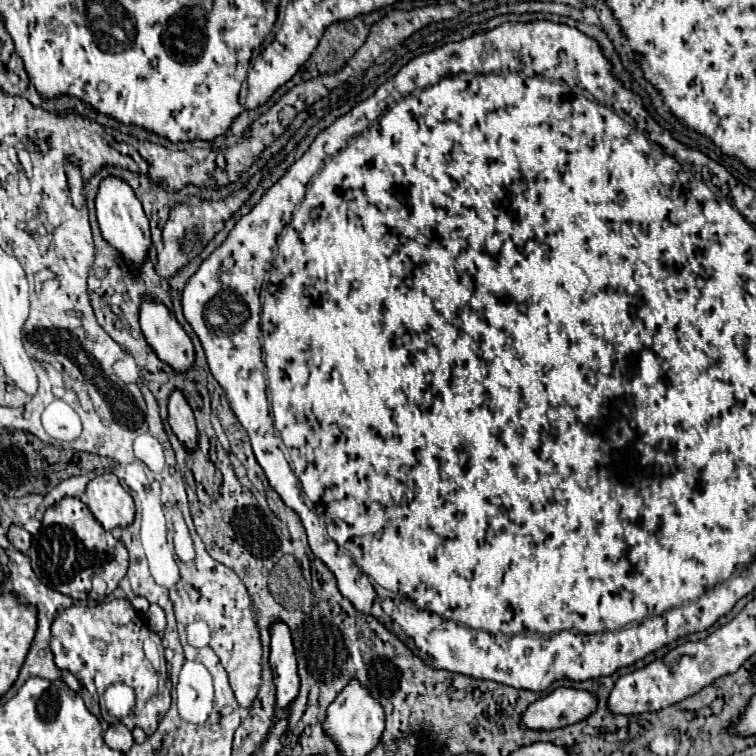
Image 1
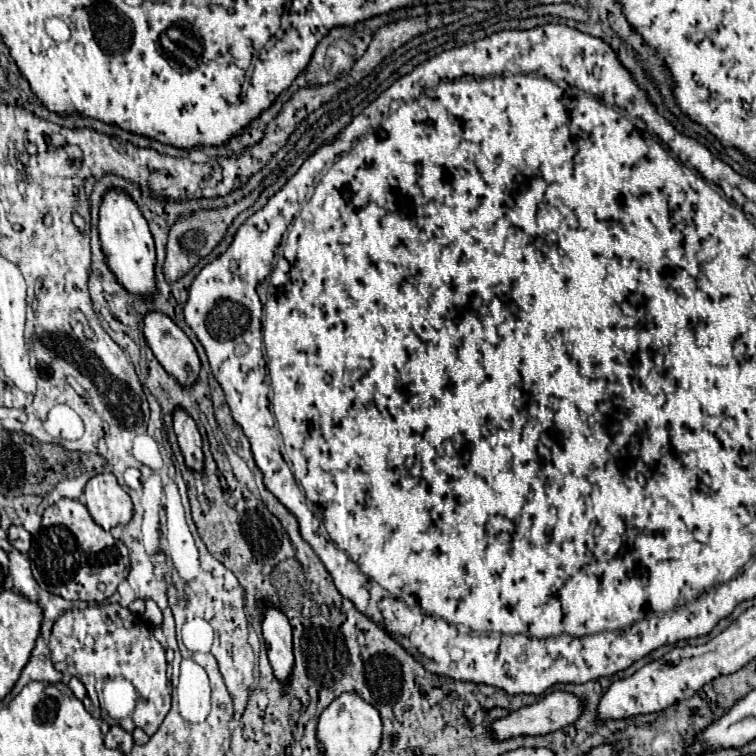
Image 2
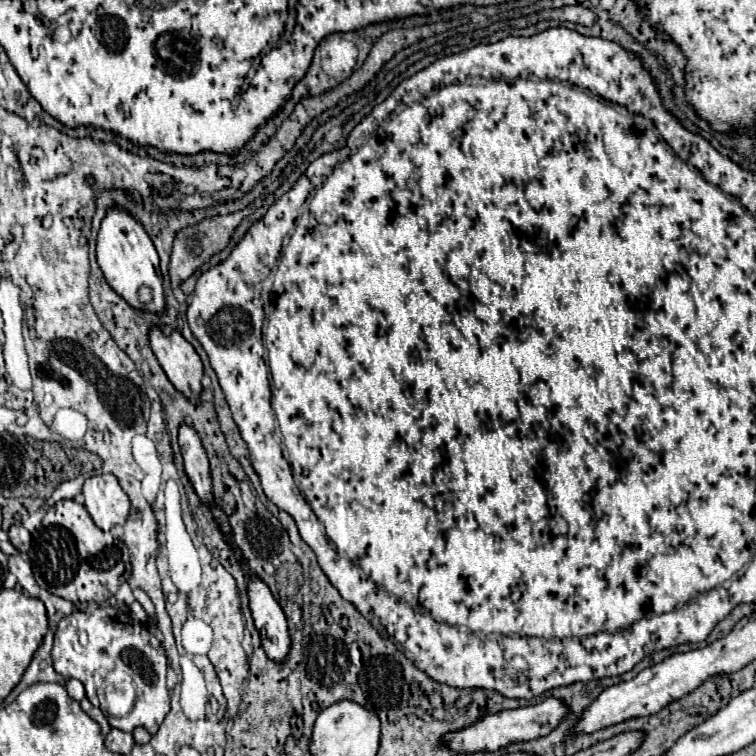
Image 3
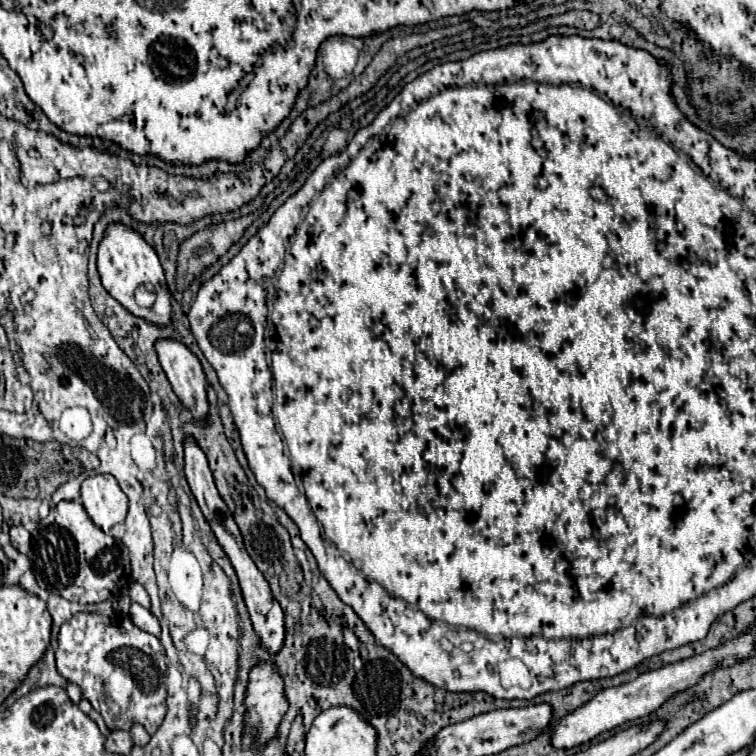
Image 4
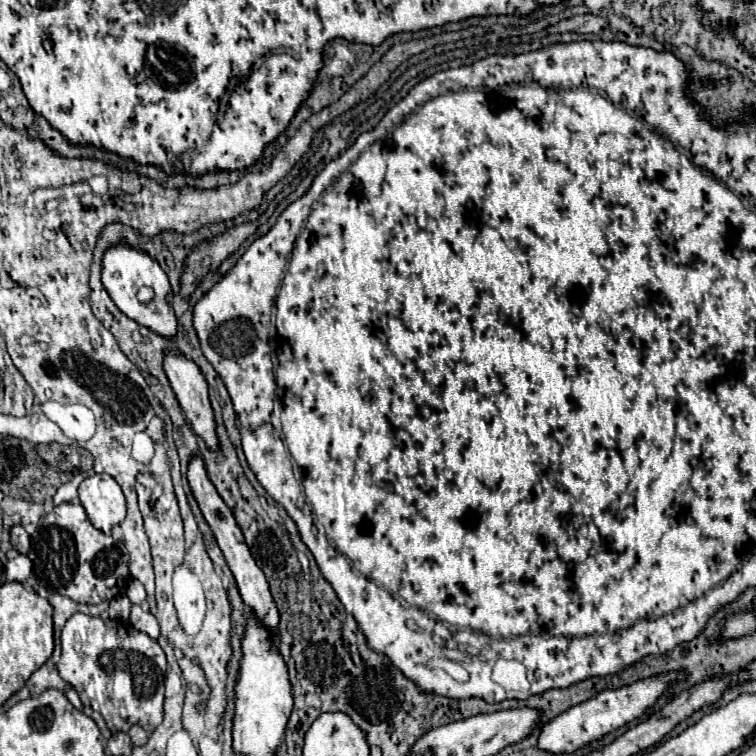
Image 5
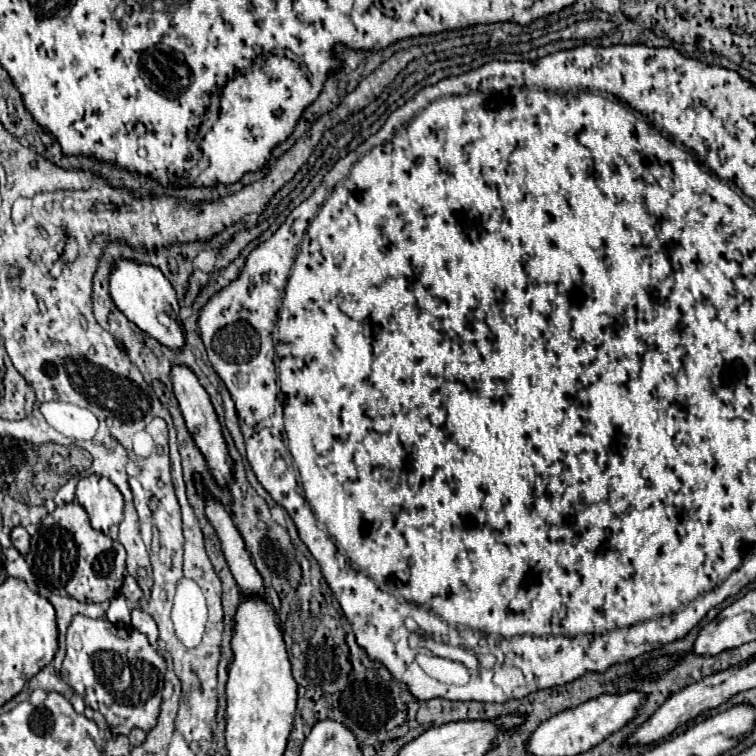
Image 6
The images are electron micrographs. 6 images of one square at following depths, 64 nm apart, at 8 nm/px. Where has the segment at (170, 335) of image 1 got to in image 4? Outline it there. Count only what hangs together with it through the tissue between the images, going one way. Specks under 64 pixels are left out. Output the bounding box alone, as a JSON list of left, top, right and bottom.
[154,338,208,420]

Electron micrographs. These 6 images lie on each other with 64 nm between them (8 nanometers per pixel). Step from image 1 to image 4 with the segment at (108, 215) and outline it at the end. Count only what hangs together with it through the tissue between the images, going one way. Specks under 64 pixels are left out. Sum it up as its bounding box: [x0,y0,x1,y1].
[98,222,172,326]

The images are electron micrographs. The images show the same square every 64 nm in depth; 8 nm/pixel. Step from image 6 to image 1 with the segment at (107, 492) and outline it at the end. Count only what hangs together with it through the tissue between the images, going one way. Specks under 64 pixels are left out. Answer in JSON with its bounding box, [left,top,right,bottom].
[86,472,134,530]

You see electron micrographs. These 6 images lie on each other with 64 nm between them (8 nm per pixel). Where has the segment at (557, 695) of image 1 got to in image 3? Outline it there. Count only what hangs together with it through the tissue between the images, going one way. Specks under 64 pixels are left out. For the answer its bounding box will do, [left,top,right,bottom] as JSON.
[444,696,570,754]

